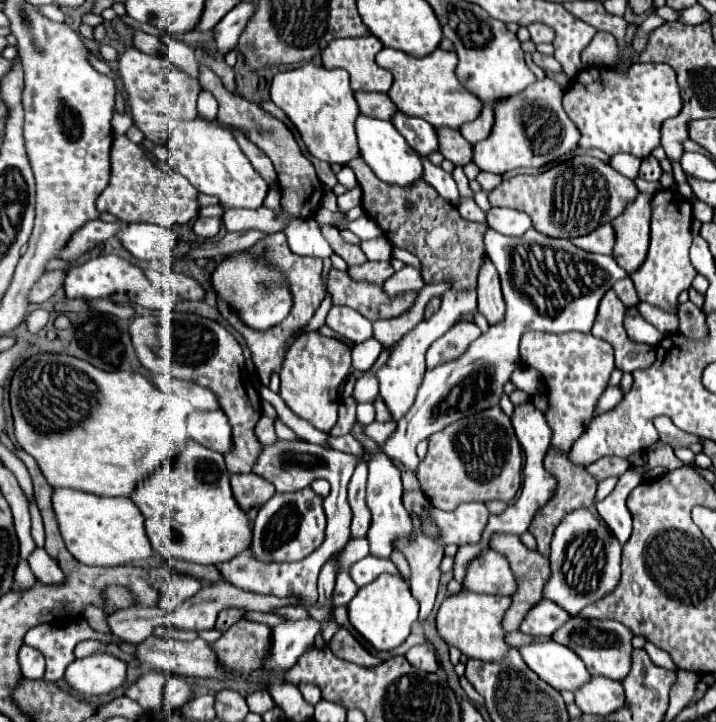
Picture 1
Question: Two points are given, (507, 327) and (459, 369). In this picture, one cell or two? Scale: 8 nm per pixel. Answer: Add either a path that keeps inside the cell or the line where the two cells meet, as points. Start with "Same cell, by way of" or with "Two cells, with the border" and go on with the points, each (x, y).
Same cell, by way of (500, 349), (462, 369)

